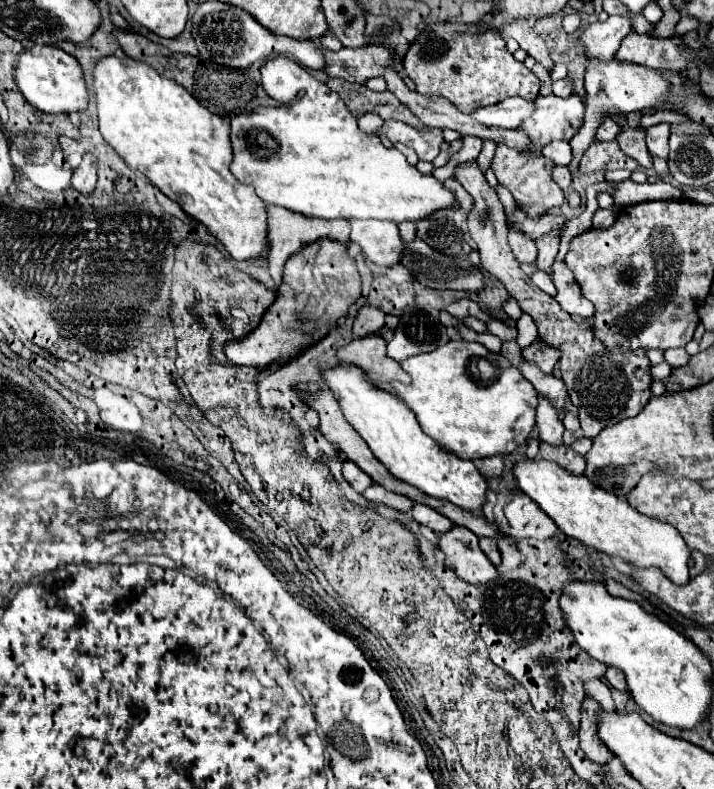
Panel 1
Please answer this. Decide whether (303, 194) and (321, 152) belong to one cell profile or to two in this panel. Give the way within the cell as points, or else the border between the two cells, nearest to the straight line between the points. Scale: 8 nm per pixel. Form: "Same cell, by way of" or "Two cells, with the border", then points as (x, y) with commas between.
Same cell, by way of (303, 191)

